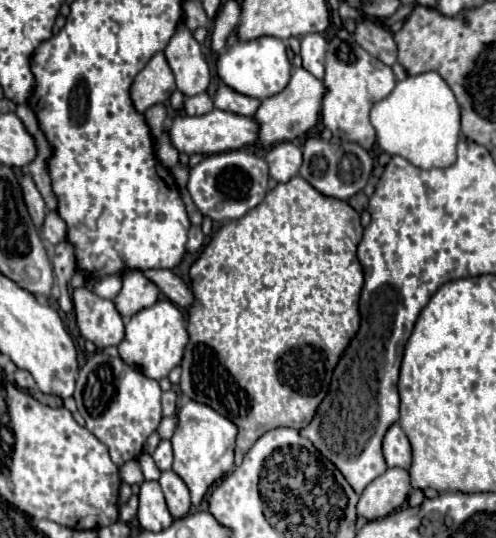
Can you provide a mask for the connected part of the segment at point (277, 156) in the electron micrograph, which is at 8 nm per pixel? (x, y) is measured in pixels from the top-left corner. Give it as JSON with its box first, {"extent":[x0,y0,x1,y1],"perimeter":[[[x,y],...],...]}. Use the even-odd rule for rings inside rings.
{"extent":[265,142,301,182],"perimeter":[[[291,142],[275,144],[267,154],[265,160],[269,164],[269,174],[277,182],[289,182],[293,176],[299,174],[301,168],[301,150]]]}

